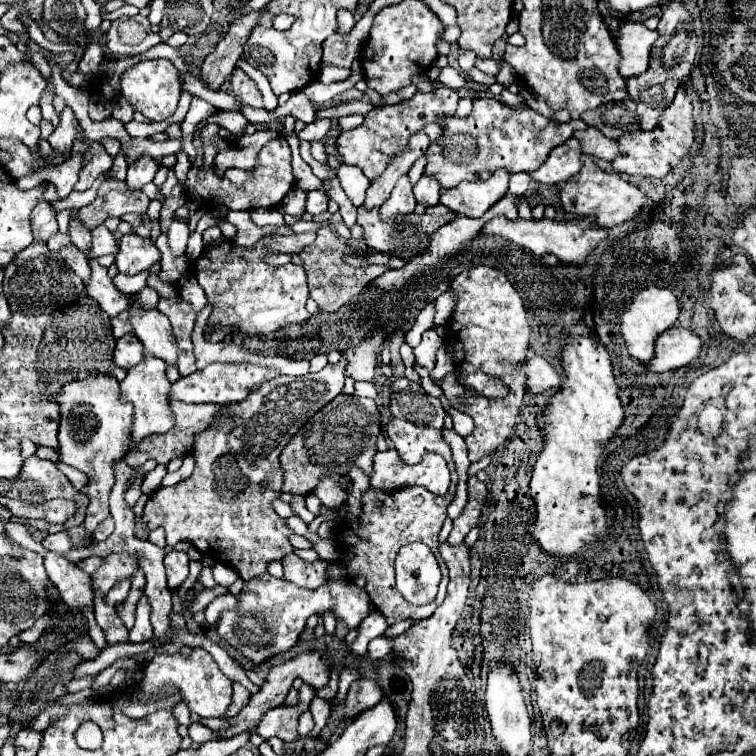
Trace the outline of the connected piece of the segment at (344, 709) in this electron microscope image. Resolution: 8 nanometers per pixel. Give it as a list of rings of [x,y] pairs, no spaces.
[[[366,677],[356,679],[356,681],[350,685],[350,689],[348,689],[346,701],[344,701],[342,705],[336,705],[336,703],[334,703],[332,717],[328,719],[328,723],[326,723],[326,727],[322,729],[320,737],[322,737],[324,741],[330,739],[334,727],[338,725],[338,721],[340,721],[344,715],[356,717],[356,715],[362,713],[364,709],[376,705],[380,699],[382,699],[382,689],[380,689],[380,685],[378,685],[376,679],[366,679]]]

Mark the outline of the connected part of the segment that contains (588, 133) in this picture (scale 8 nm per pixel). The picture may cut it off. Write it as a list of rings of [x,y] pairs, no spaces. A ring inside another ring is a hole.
[[[588,127],[584,131],[574,131],[574,135],[580,139],[580,145],[582,145],[582,151],[586,155],[592,155],[592,157],[602,157],[602,159],[616,159],[616,155],[620,153],[618,151],[618,141],[606,137],[604,133],[600,133],[600,129],[594,129],[594,127]]]

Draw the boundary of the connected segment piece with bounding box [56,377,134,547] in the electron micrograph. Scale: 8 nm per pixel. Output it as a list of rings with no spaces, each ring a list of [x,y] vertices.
[[[88,377],[82,381],[74,381],[64,385],[64,389],[56,395],[60,403],[60,461],[68,463],[70,467],[88,475],[86,487],[80,493],[88,495],[90,505],[84,519],[84,529],[90,533],[86,547],[96,545],[92,531],[110,517],[108,509],[108,495],[116,483],[114,465],[122,461],[130,451],[132,441],[132,405],[120,401],[118,381],[114,377]]]

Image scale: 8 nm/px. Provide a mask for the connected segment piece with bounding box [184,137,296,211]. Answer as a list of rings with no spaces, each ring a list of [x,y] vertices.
[[[194,137],[194,145],[198,151],[198,159],[188,173],[188,179],[184,183],[184,191],[186,193],[194,191],[204,203],[210,201],[214,205],[226,205],[232,211],[250,211],[250,209],[258,209],[258,207],[268,209],[268,207],[276,207],[284,199],[284,195],[295,187],[296,179],[292,167],[290,167],[290,147],[282,139],[272,139],[268,145],[262,147],[262,151],[258,153],[258,159],[256,159],[256,167],[254,167],[256,179],[252,183],[242,185],[242,187],[236,187],[228,179],[218,177],[214,173],[214,169],[210,169],[204,179],[198,179],[198,167],[202,165],[202,143],[198,137]]]

